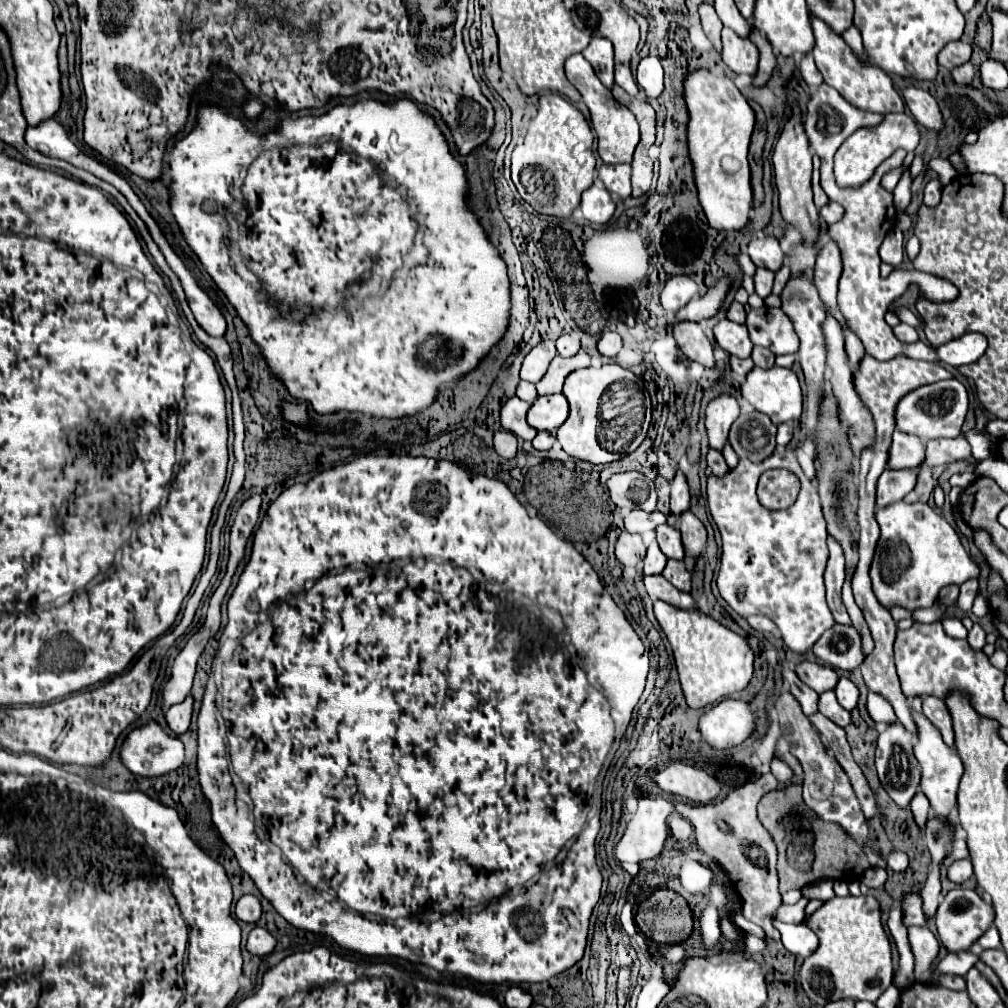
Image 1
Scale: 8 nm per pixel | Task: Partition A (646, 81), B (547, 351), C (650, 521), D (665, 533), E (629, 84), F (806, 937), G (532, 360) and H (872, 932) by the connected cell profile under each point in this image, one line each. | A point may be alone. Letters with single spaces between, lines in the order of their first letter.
A
B G
C
D
E
F
H

